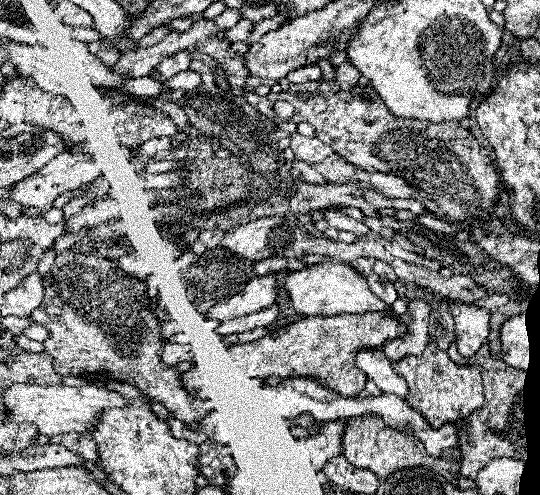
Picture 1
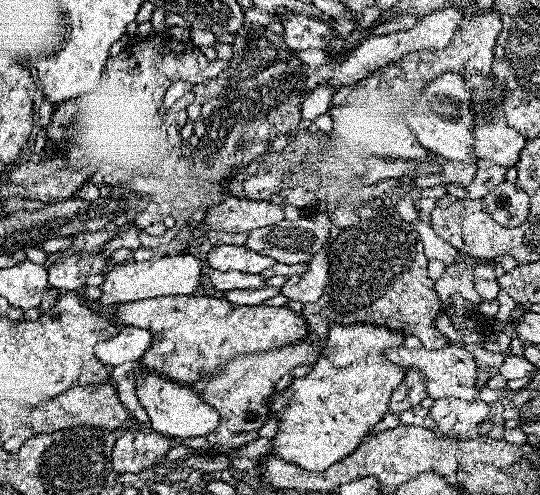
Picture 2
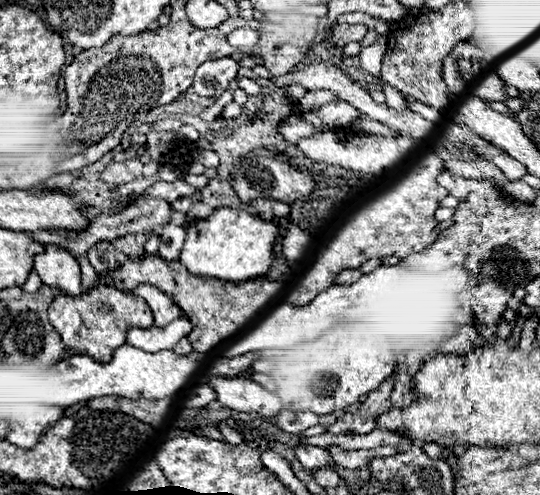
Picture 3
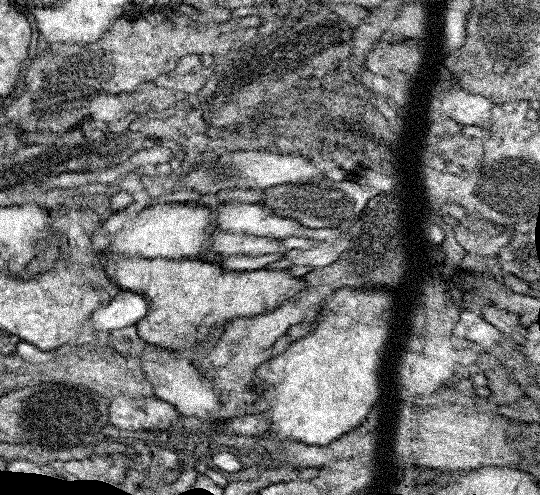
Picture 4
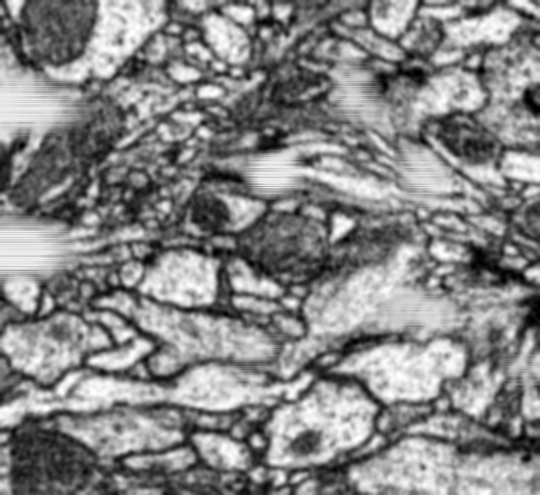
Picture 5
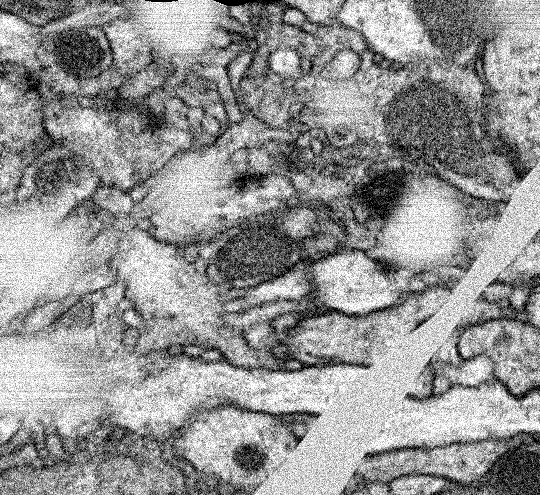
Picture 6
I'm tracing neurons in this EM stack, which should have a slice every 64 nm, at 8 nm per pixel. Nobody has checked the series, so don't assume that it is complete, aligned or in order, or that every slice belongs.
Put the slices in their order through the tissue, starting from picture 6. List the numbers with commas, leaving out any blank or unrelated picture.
6, 3, 5, 1, 4, 2

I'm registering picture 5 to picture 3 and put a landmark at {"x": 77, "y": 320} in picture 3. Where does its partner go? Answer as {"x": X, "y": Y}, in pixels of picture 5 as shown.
{"x": 28, "y": 345}

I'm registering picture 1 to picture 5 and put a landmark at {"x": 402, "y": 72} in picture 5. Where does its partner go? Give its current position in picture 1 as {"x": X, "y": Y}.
{"x": 104, "y": 90}

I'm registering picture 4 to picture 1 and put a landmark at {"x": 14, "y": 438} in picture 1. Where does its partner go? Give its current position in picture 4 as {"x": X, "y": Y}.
{"x": 411, "y": 365}

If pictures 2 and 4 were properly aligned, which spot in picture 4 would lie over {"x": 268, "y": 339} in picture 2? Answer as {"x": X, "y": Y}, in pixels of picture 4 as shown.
{"x": 258, "y": 305}

